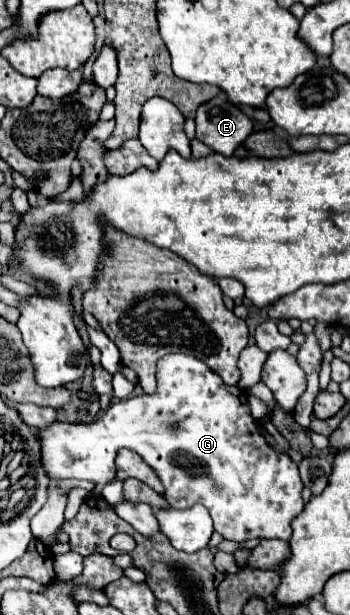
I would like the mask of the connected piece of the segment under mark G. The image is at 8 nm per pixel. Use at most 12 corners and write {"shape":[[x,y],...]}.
{"shape":[[190,354],[154,394],[36,430],[50,480],[120,448],[226,540],[290,540],[298,466]]}

